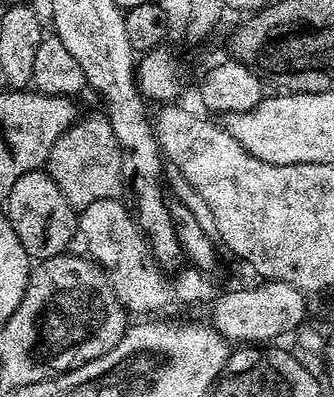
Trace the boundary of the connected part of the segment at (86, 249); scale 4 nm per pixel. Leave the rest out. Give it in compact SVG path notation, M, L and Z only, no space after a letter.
M110 197L84 205L78 210L79 222L75 228L75 238L71 241L75 256L87 257L103 269L128 314L154 314L151 313L154 309L163 309L170 303L171 296L187 305L199 305L207 300L210 302L216 296L217 288L215 289L214 283L210 281L211 277L200 269L180 268L174 274L175 286L171 286L171 281L167 278L170 276L155 262L151 246L144 237L143 230L139 228L132 210L121 202L122 200Z

